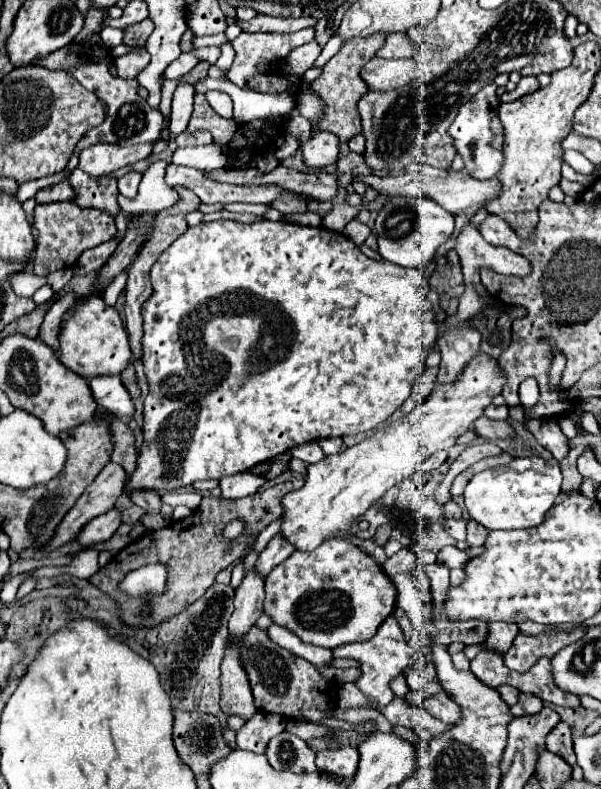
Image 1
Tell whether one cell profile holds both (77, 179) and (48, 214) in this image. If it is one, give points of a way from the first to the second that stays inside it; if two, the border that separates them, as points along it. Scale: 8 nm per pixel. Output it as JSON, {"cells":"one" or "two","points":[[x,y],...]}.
{"cells":"two","points":[[71,199],[79,207],[93,208],[98,209],[99,211],[104,211],[106,214],[110,215],[110,218],[113,218],[114,220]]}

